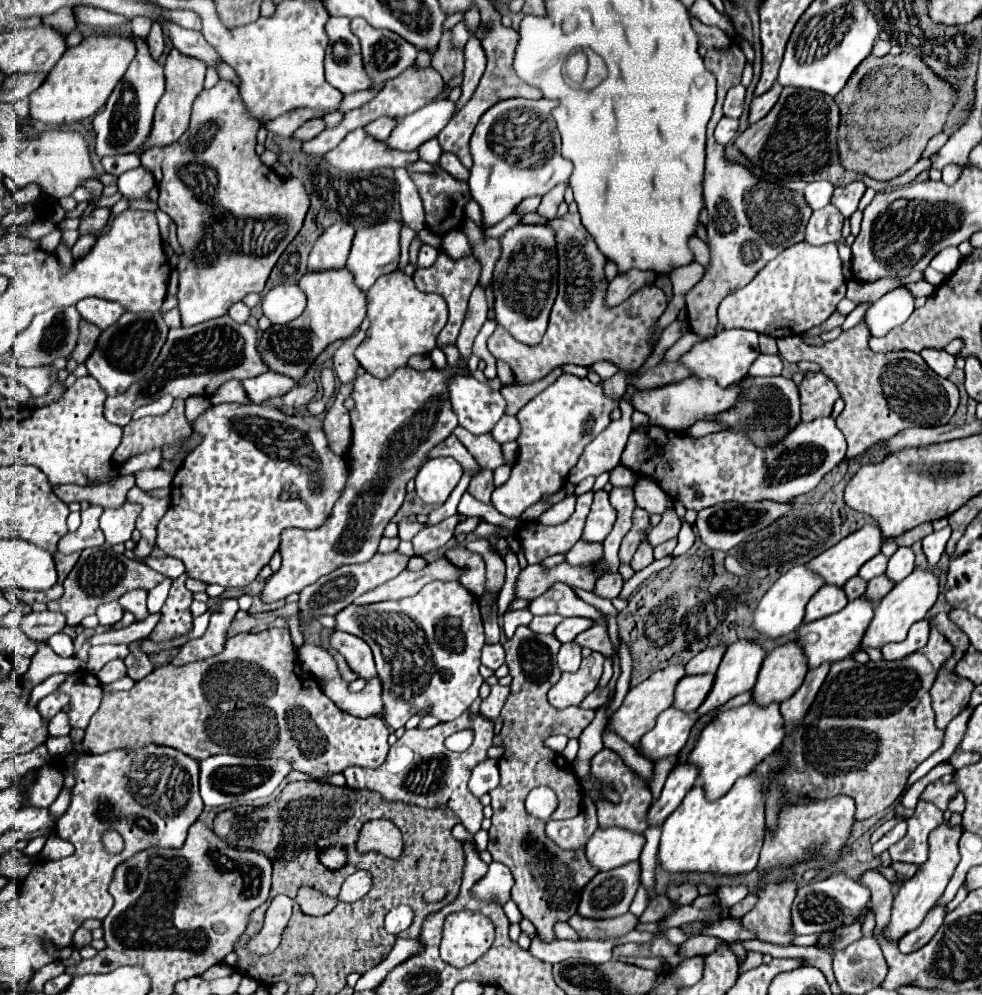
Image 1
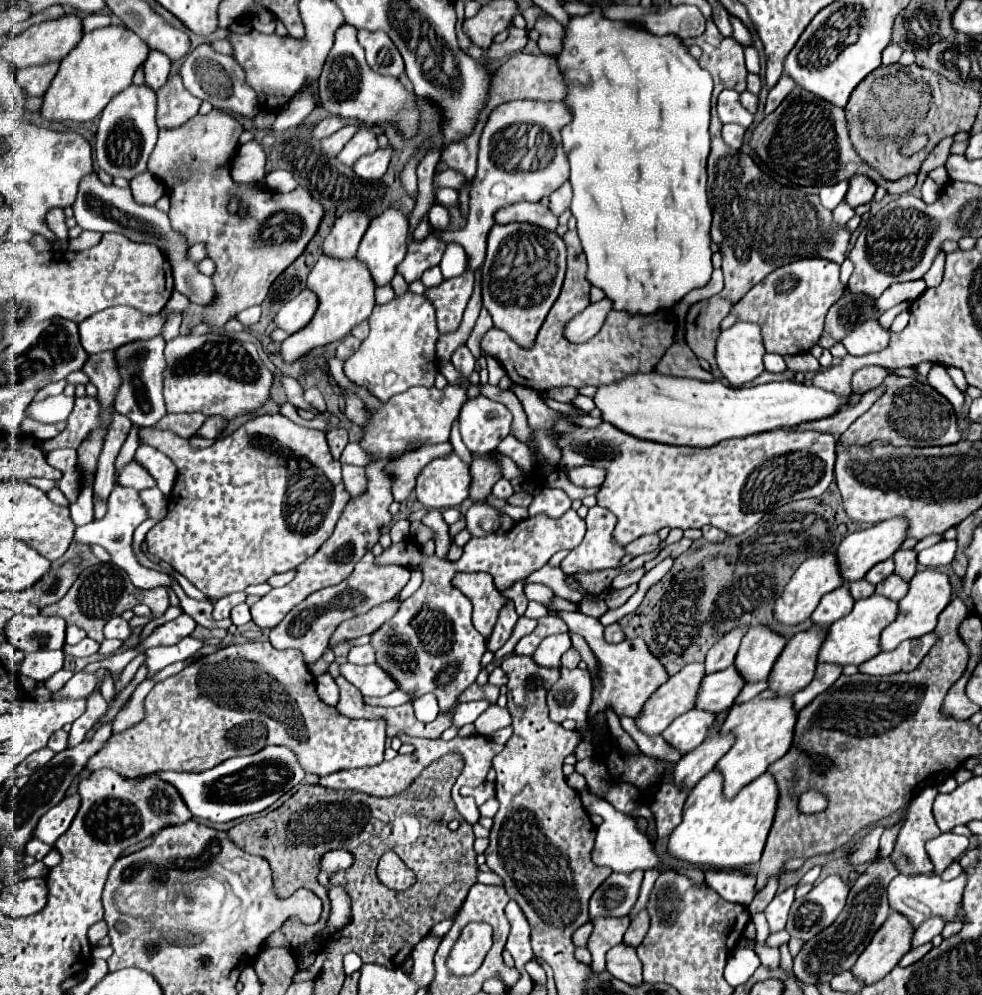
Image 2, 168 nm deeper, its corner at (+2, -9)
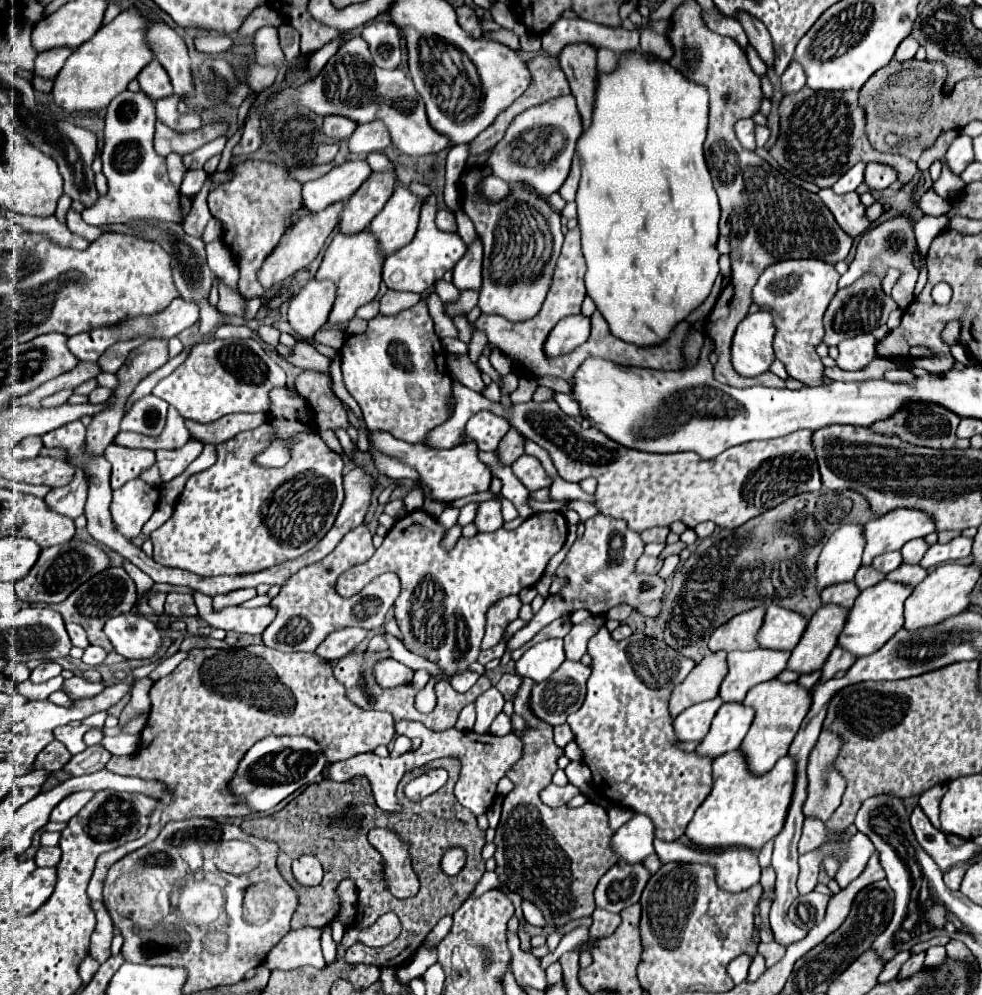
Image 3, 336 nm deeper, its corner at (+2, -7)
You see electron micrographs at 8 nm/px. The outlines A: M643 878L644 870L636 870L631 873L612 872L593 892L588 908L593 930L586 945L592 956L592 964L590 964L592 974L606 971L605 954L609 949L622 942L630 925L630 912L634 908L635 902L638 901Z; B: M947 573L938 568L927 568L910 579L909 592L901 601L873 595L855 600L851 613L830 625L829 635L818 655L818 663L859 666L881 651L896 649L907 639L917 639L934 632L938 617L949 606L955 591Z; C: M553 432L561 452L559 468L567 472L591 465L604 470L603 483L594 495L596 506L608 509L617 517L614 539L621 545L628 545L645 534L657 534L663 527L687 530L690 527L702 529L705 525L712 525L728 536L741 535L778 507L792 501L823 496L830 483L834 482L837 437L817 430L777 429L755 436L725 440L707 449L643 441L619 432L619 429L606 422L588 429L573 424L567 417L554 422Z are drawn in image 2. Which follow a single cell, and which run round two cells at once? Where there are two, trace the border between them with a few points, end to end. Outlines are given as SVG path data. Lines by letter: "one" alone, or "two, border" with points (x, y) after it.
A: two, border (629, 916), (595, 916), (590, 920)
B: two, border (898, 601), (896, 619), (880, 633), (879, 644), (882, 650)
C: one

